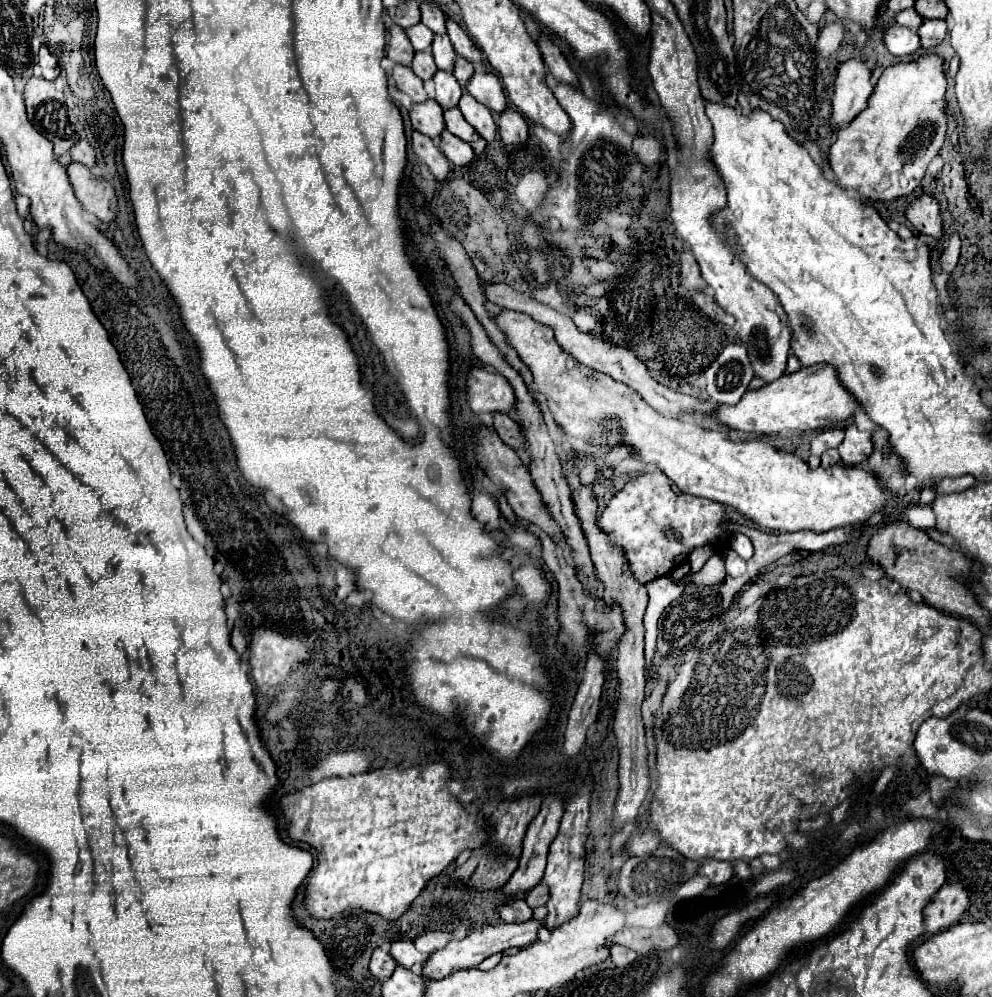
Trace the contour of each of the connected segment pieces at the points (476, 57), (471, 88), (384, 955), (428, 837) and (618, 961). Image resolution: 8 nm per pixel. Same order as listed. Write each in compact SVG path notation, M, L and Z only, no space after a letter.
M447 20L447 34L451 38L453 48L457 50L459 56L463 56L465 60L469 60L471 64L481 64L483 56L479 52L479 48L473 44L473 40L467 36L467 32L453 20Z
M475 72L467 84L467 92L475 100L485 104L493 114L501 114L507 110L507 98L505 98L503 86L495 74Z
M377 948L377 950L373 952L369 970L371 970L371 974L373 974L375 978L385 980L385 978L389 978L389 976L395 972L395 968L397 968L397 964L395 964L395 960L393 960L393 956L391 956L389 952L385 952L385 950L381 950L381 948Z
M431 764L421 774L415 768L403 772L379 768L349 778L327 778L287 794L281 808L289 820L291 838L311 844L321 856L321 862L317 862L321 866L315 868L307 886L309 912L317 918L329 918L347 908L365 908L387 920L397 920L419 896L429 878L441 874L465 848L481 848L487 840L485 830L477 832L477 816L465 814L463 806L449 794L445 788L447 778L449 768L443 764Z
M613 944L613 946L611 946L611 960L613 960L615 966L619 966L619 968L631 964L631 962L635 960L635 956L637 956L637 954L635 954L633 950L629 950L629 948L621 946L621 944Z

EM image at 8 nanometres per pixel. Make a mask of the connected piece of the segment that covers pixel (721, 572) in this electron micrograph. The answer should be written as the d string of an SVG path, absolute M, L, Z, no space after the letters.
M711 556L705 566L691 576L695 586L717 586L725 578L725 564L719 556Z

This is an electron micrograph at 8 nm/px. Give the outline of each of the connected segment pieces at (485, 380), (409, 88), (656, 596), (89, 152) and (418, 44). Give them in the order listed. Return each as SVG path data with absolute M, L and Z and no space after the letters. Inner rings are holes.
M475 368L469 374L469 404L475 412L515 412L517 398L511 384L495 372Z
M395 66L393 68L393 78L395 78L397 88L401 92L405 92L415 104L427 100L427 92L423 88L423 82L421 82L421 78L417 78L413 74L411 68L407 68L407 66Z
M661 576L655 578L651 582L645 584L647 592L649 592L649 606L643 618L643 626L645 626L645 663L646 663L646 677L654 672L652 668L652 660L655 654L655 640L657 640L657 620L663 612L663 608L677 600L683 592L683 584L675 584L669 578Z
M79 140L71 148L71 158L73 158L73 162L81 162L85 166L93 166L93 162L95 162L95 150L89 146L87 140Z
M415 24L413 28L407 28L407 36L417 52L429 50L429 46L433 42L433 32L429 32L429 28L425 28L425 24Z

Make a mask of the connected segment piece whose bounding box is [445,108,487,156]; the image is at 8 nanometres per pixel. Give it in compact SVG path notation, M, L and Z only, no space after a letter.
M449 108L449 110L445 110L445 126L447 126L447 130L449 130L451 134L455 134L457 138L461 138L461 140L465 140L467 144L471 144L471 148L473 148L473 152L475 152L477 156L483 154L487 142L481 140L481 136L477 136L477 130L475 130L471 124L465 122L465 118L461 116L461 110L459 110L459 108Z

